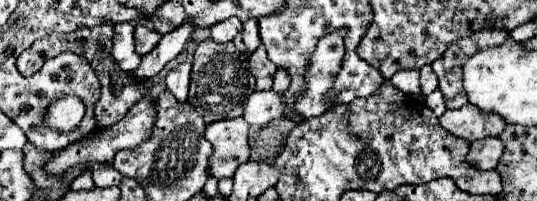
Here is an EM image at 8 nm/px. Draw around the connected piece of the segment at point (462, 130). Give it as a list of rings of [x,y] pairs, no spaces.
[[[466,104],[458,110],[446,110],[440,116],[440,124],[456,138],[464,138],[468,142],[486,136],[500,136],[506,128],[502,116],[494,116],[494,112],[478,112],[474,104]]]

